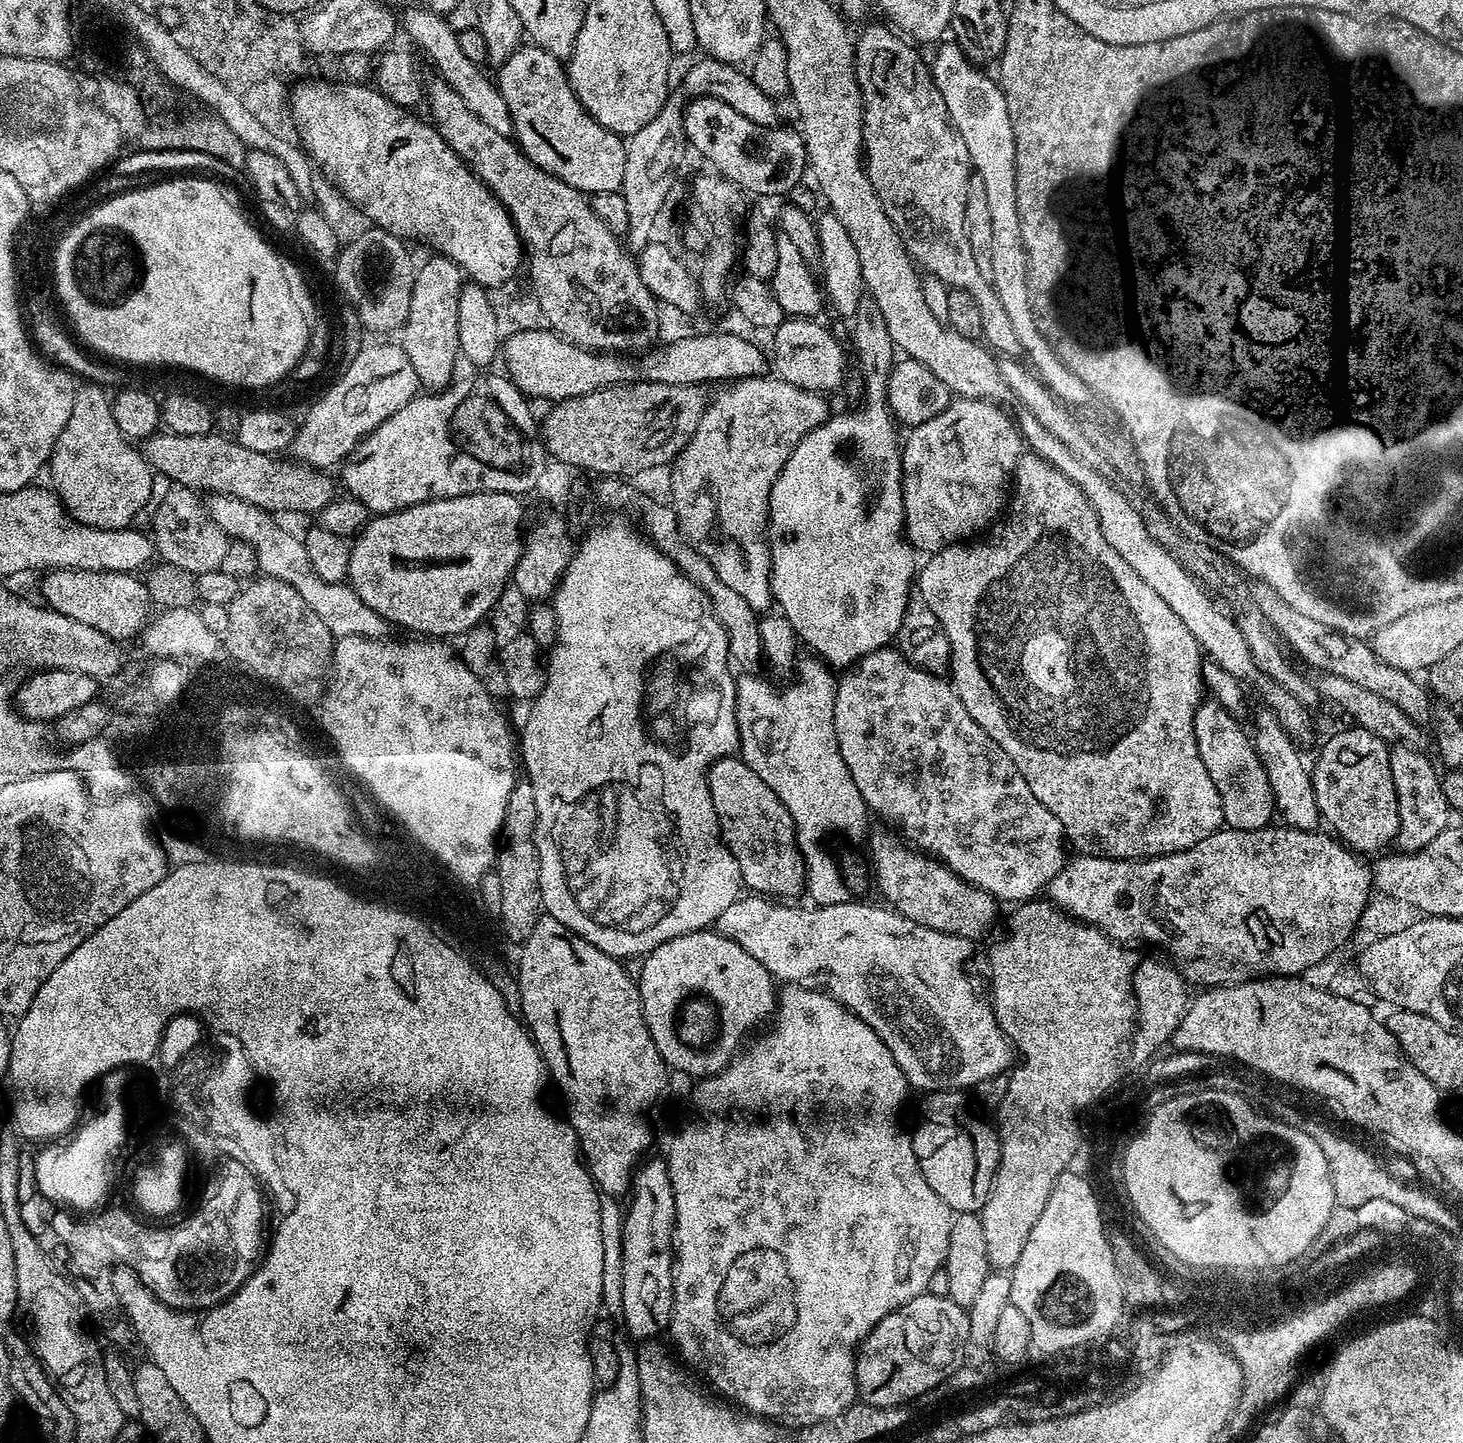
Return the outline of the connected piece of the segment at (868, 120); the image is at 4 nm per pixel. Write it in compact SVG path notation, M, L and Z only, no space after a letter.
M865 23L863 25L865 28L861 30L860 36L858 32L858 35L855 37L854 47L856 49L856 81L860 87L862 106L864 107L864 150L862 156L866 161L868 177L874 186L874 194L878 194L878 202L882 202L882 210L886 210L890 222L894 222L894 226L898 230L902 242L908 247L908 253L912 255L913 261L915 261L925 273L928 271L927 275L929 277L941 280L943 284L948 285L949 289L965 292L966 294L970 294L970 298L974 298L974 302L982 314L982 328L984 330L984 335L982 337L983 343L987 345L989 349L995 350L997 353L1004 352L1000 354L1003 354L1005 357L1015 357L1021 349L1017 335L1014 334L1014 325L1010 322L1010 317L1007 314L1005 307L1002 306L998 290L995 289L995 286L990 282L989 277L978 266L978 260L974 258L974 250L970 246L970 238L966 234L966 202L968 201L968 194L970 191L968 179L973 179L974 176L972 159L966 150L966 142L962 142L962 138L956 133L956 129L952 127L952 122L949 120L948 111L946 110L946 102L942 102L942 94L938 94L938 86L934 86L934 78L932 77L929 61L927 59L923 60L923 58L920 57L919 50L911 48L911 46L916 46L909 43L903 35L893 31L887 23L884 23L885 25L867 24L868 23Z

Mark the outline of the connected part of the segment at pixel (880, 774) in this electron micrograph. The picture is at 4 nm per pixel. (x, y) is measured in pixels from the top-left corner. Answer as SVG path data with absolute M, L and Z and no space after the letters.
M895 647L879 648L870 654L866 654L860 659L860 663L847 669L836 681L836 697L834 698L834 730L838 738L838 750L842 754L842 762L850 770L854 778L854 786L862 794L862 798L867 802L869 809L880 816L889 816L895 827L902 833L903 839L909 845L915 846L919 851L929 855L934 860L939 860L945 864L952 872L957 872L968 884L973 884L975 888L986 890L997 901L1016 900L1012 902L1023 902L1039 897L1045 891L1048 883L1063 870L1066 863L1064 848L1066 849L1066 837L1062 822L1030 794L1030 786L1026 786L1026 778L1014 766L1010 754L970 718L966 706L962 706L962 698L958 698L956 689L943 675L927 672L925 668L914 666Z

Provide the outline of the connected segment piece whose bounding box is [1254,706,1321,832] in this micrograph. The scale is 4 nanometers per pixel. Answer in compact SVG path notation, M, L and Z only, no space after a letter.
M1267 706L1261 707L1261 712L1256 716L1254 743L1258 758L1266 770L1266 778L1270 782L1272 803L1279 819L1281 816L1284 819L1281 821L1289 828L1313 831L1321 823L1321 819L1309 765L1304 765L1304 760L1300 757L1301 749L1296 741L1290 738L1290 734L1286 734L1282 722L1278 722L1276 715Z

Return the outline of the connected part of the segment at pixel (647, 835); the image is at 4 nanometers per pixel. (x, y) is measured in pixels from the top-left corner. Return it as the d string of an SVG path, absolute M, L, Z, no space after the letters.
M612 520L609 524L598 525L592 533L589 531L575 545L570 562L566 566L564 573L560 575L560 584L556 587L556 591L550 600L553 612L557 618L557 636L556 643L552 645L546 656L544 685L542 690L536 695L535 700L531 701L529 708L532 709L529 710L528 717L524 720L524 729L521 730L520 736L518 732L518 756L522 761L523 775L528 780L530 786L533 787L534 807L537 810L537 824L533 832L533 842L537 846L538 862L540 863L539 894L543 911L558 922L562 922L562 926L566 926L574 934L586 938L586 942L598 946L598 950L602 950L606 954L617 958L644 956L654 951L659 944L666 942L670 938L681 936L687 932L698 932L715 925L718 914L722 914L722 910L726 910L726 906L730 906L730 902L739 900L742 895L742 881L740 879L740 871L738 870L738 862L734 858L734 854L730 854L730 850L724 845L724 839L720 837L718 818L714 814L714 802L710 798L710 790L708 789L708 768L710 765L724 756L733 755L740 746L738 722L736 721L737 677L735 675L732 676L731 666L733 667L733 665L730 663L728 654L728 639L724 633L724 628L716 621L716 615L712 612L707 594L690 578L686 578L686 574L682 574L682 570L678 570L678 566L674 566L674 562L670 562L670 558L662 555L635 527L633 528L628 524L623 524L620 520Z

